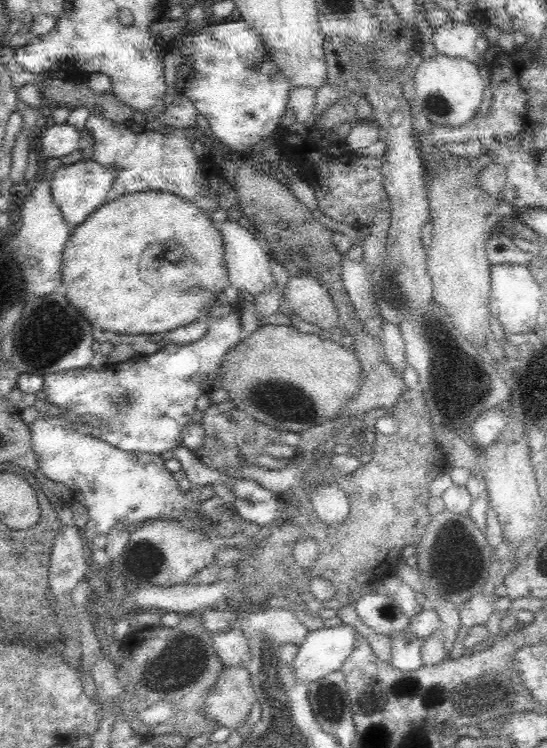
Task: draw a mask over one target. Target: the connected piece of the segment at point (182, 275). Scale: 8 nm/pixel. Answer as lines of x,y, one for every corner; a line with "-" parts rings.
142,191
130,194
123,194
102,204
98,207
82,224
72,228
68,240
62,252
61,276
65,288
66,298
74,308
78,308
92,326
108,330
112,333
120,333
122,336
141,336
147,334
162,334
188,326
194,320
205,319
212,306
217,302
217,297
224,289
230,287
228,269
225,264
225,246
220,232
220,228
215,227
210,214
198,208
194,203
186,200
184,197
173,195
171,192
164,191

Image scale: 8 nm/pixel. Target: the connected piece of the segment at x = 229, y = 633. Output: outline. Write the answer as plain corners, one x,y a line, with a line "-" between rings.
237,626
224,632
212,634
214,650
221,663
227,666
246,666
251,657
248,639

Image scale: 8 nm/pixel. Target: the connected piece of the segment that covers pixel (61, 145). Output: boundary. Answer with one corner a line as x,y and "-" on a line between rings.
68,123
55,124
42,134
42,150
48,158
68,156
79,150
80,131

